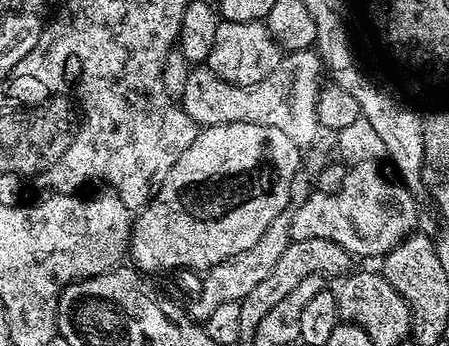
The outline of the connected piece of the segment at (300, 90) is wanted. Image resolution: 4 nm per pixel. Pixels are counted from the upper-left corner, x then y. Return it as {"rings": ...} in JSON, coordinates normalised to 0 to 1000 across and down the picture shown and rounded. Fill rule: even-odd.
{"rings":[[[695,139],[635,153],[595,220],[555,249],[517,246],[490,228],[461,191],[441,185],[425,199],[423,240],[401,286],[401,303],[441,364],[581,358],[619,370],[646,405],[655,405],[659,422],[684,428],[713,382],[704,301],[719,225],[713,159]]]}

